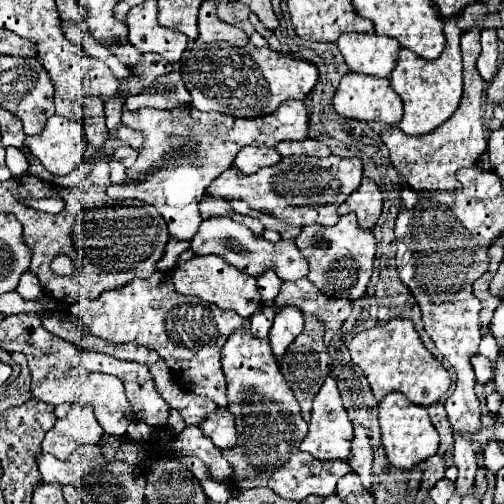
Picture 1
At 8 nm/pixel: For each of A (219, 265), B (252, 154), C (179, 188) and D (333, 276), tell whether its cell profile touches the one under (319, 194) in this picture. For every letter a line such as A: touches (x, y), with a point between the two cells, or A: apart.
A: apart
B: touches (243, 173)
C: touches (216, 178)
D: touches (322, 225)

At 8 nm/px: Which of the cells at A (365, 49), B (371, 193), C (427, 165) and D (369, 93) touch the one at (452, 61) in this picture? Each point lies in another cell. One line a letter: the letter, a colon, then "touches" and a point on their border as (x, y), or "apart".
A: touches (396, 63)
B: apart
C: touches (458, 104)
D: touches (400, 99)

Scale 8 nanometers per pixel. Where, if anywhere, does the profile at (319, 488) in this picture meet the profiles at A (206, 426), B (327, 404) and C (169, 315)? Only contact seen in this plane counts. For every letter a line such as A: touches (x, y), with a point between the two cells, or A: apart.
A: touches (235, 428)
B: touches (312, 454)
C: touches (221, 362)

